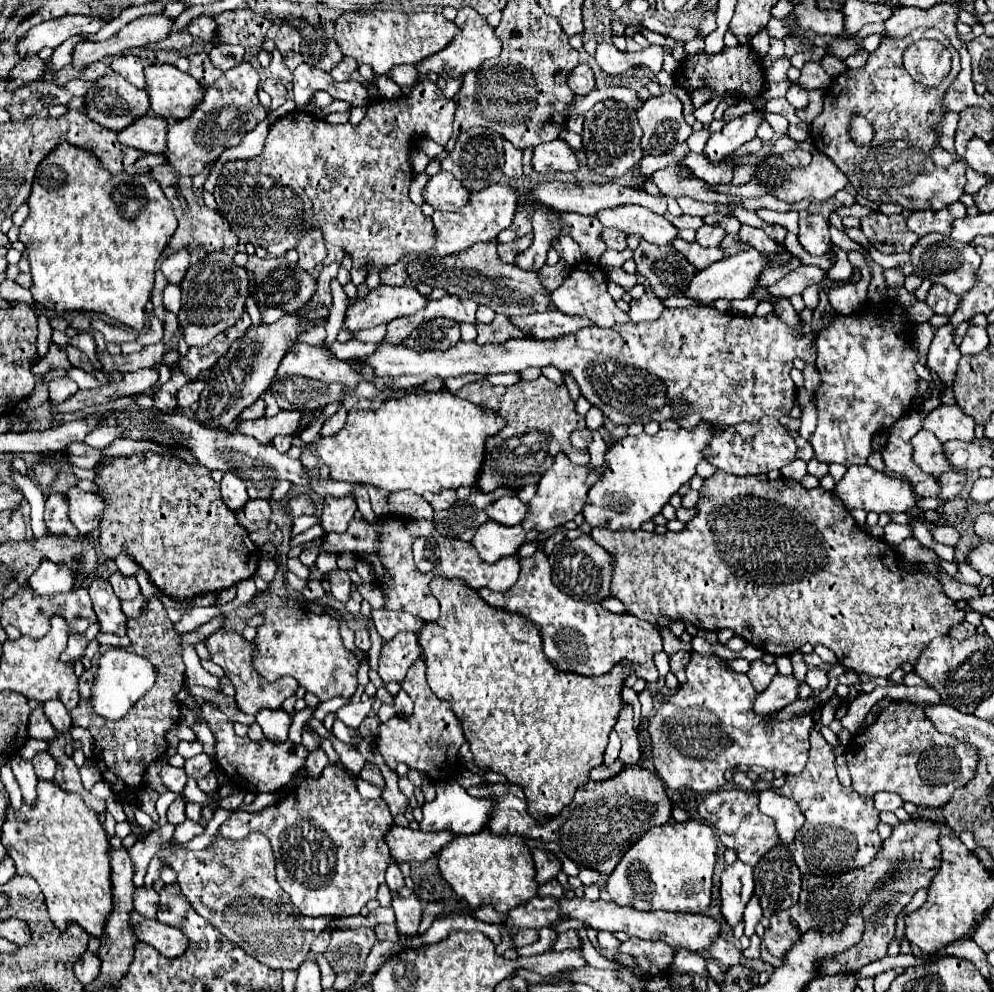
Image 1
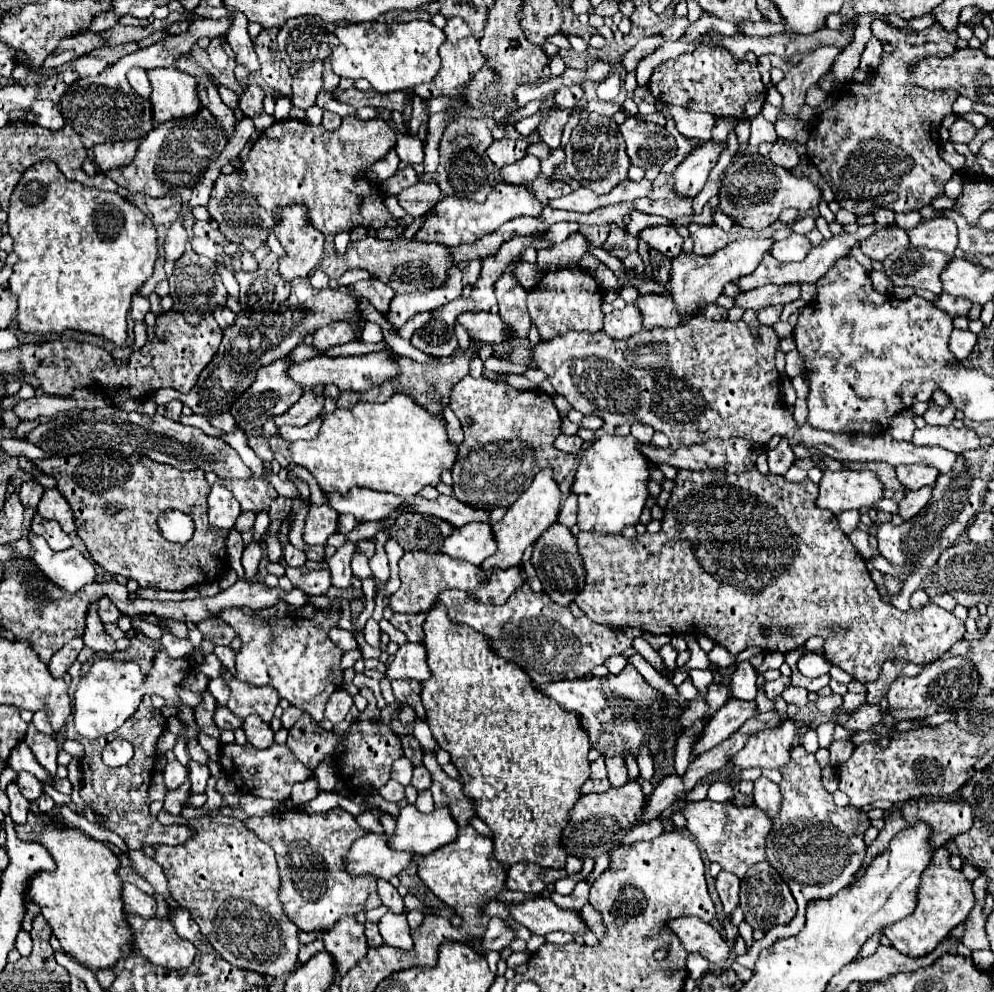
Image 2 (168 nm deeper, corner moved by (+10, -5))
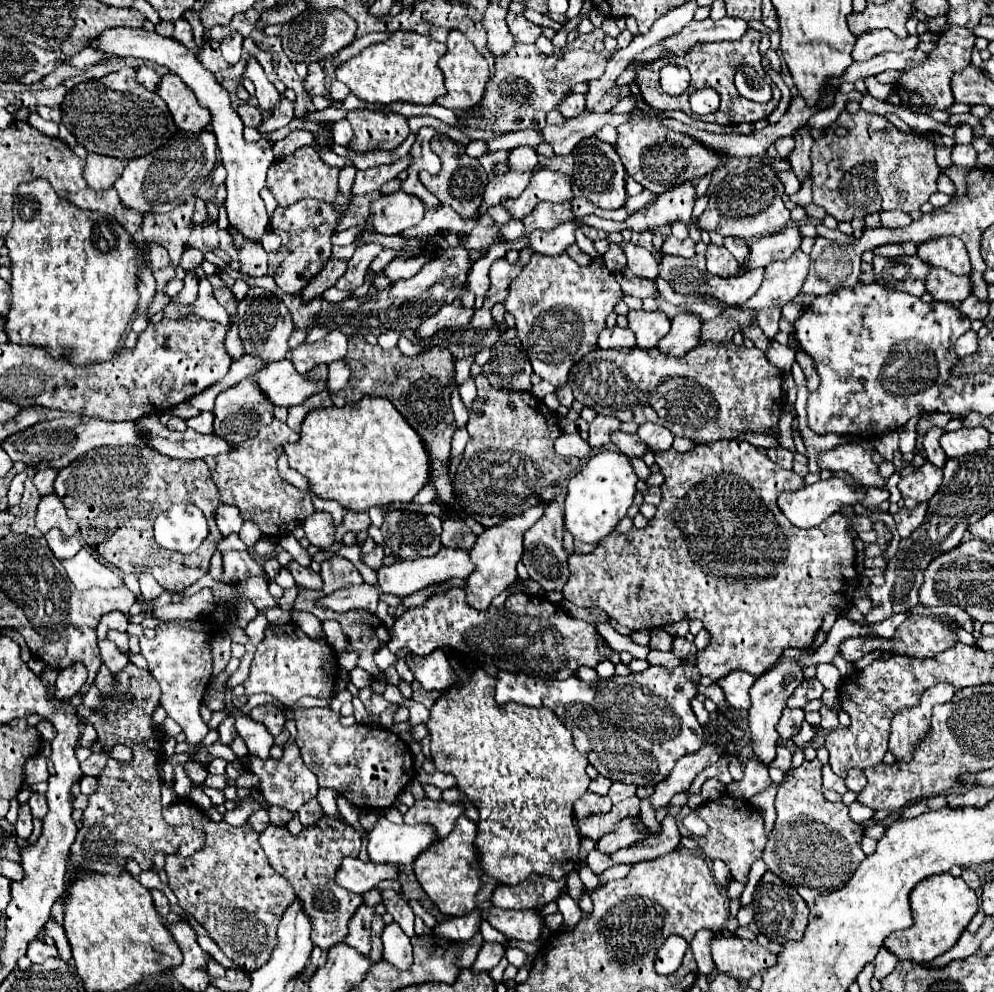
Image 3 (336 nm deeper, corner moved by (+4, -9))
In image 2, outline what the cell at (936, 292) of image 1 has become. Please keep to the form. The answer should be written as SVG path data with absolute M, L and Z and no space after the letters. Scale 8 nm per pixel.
M942 292L936 306L940 310L944 310L946 314L950 314L950 316L966 316L972 308L972 302L968 302L966 298L954 298L954 296Z

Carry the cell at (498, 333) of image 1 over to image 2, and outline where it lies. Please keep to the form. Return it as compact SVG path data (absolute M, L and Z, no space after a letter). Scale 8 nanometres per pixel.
M470 346L468 352L454 352L452 356L448 358L434 358L432 362L426 362L426 364L420 364L420 362L414 362L412 358L404 358L404 356L396 356L396 362L400 362L400 374L396 378L390 378L388 382L384 382L384 386L376 386L376 390L368 390L364 394L352 394L352 390L346 390L346 392L340 392L338 400L336 400L336 406L338 408L350 408L354 406L356 402L360 400L366 400L366 402L386 402L390 398L390 394L406 394L410 398L416 400L416 404L424 406L424 410L428 410L430 414L436 414L440 418L444 418L444 408L450 404L450 390L456 382L460 382L460 378L464 378L468 374L468 368L470 368L470 356L474 354L474 346Z

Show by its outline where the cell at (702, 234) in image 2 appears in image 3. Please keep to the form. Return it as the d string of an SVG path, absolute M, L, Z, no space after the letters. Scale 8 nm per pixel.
M708 244L706 250L706 260L708 260L708 268L710 274L728 278L728 276L738 276L738 264L732 258L732 254L726 250L726 246L716 246L716 244Z

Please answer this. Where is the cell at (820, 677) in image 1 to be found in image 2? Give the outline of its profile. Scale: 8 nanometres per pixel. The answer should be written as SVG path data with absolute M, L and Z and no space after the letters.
M790 686L788 690L782 692L782 700L786 704L794 704L798 708L804 708L808 704L808 692L804 688L796 688L796 686Z

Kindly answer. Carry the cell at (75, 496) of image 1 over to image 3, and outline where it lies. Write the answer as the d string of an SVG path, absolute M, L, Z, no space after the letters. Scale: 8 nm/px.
M50 494L40 500L36 510L36 526L46 534L50 528L58 528L68 536L74 536L78 532L78 524L68 518L66 508L62 500L56 494Z

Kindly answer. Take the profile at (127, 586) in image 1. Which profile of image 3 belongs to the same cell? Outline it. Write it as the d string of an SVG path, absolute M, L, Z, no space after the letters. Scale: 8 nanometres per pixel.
M110 612L110 614L104 614L100 624L98 624L98 638L106 638L106 632L108 630L120 630L120 632L126 632L126 626L128 626L128 620L122 612Z

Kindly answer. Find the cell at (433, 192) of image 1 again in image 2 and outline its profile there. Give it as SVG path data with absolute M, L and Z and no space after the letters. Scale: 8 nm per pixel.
M418 182L410 188L404 188L398 194L398 204L406 210L408 216L424 216L440 200L440 188L434 182Z

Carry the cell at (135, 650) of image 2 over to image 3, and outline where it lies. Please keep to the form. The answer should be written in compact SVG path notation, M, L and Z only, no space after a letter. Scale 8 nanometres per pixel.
M128 664L114 678L118 696L101 696L101 705L97 711L86 708L81 703L77 708L77 715L94 726L102 752L108 754L117 744L124 744L132 748L134 762L130 766L120 766L116 764L116 760L108 758L104 770L100 772L98 788L88 798L88 806L82 814L82 828L78 830L76 842L72 844L68 880L78 868L116 876L122 874L126 860L136 860L142 870L150 870L156 852L188 858L204 848L204 830L189 825L178 828L162 820L162 778L158 772L158 764L162 762L164 732L152 720L152 714L160 704L158 682L148 670L142 670L134 664Z

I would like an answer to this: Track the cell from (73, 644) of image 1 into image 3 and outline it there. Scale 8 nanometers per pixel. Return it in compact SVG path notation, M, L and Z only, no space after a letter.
M74 662L70 668L60 670L56 678L56 698L72 698L84 686L86 678L88 672L82 662Z

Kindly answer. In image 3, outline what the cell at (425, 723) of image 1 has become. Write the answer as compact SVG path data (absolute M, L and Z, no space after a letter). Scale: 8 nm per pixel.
M294 708L298 728L296 746L304 764L318 776L322 788L334 788L358 808L390 808L404 786L414 778L412 752L382 726L354 724L344 728L340 714L326 708Z

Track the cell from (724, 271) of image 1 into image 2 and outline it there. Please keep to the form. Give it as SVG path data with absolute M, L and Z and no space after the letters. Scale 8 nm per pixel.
M648 294L640 296L634 306L638 306L644 322L644 330L652 328L676 328L680 322L680 316L676 312L676 306L670 296L658 296Z

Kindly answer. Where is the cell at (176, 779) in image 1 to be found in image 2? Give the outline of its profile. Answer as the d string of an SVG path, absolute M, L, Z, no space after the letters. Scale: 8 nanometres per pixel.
M170 762L164 768L164 782L166 782L168 790L174 790L180 784L184 784L186 778L188 778L188 768L184 768L180 762Z

